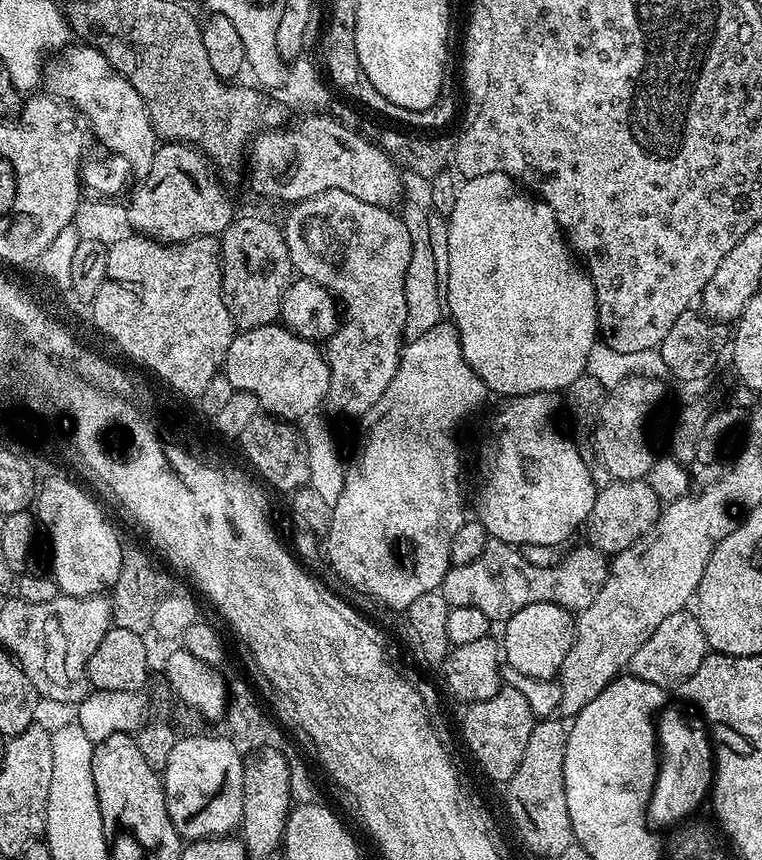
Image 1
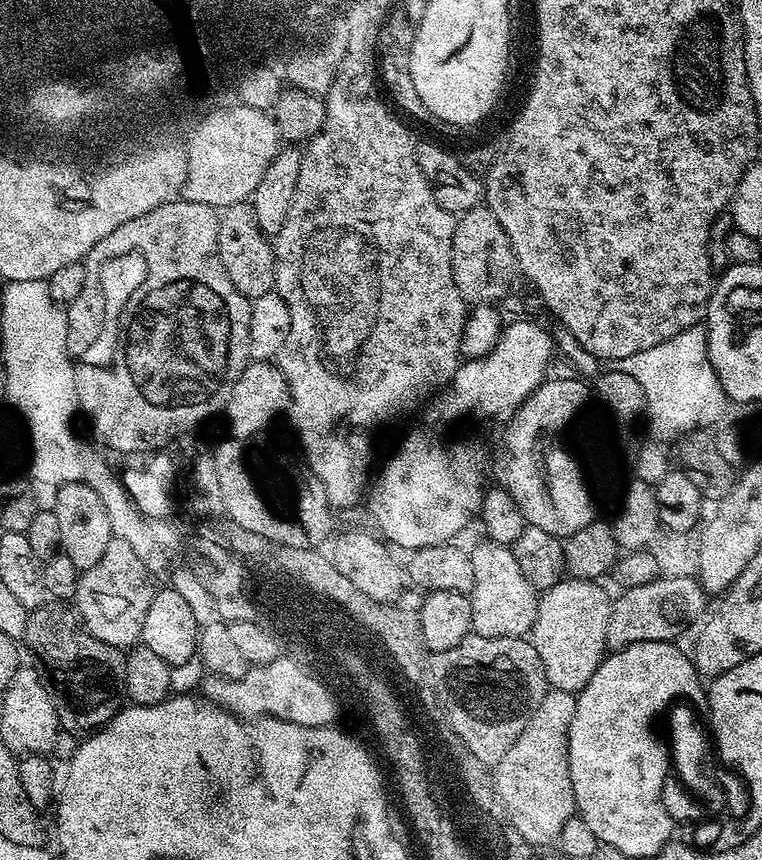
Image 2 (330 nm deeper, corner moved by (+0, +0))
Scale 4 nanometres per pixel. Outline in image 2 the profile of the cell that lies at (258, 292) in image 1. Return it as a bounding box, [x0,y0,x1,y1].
[218,203,276,298]

